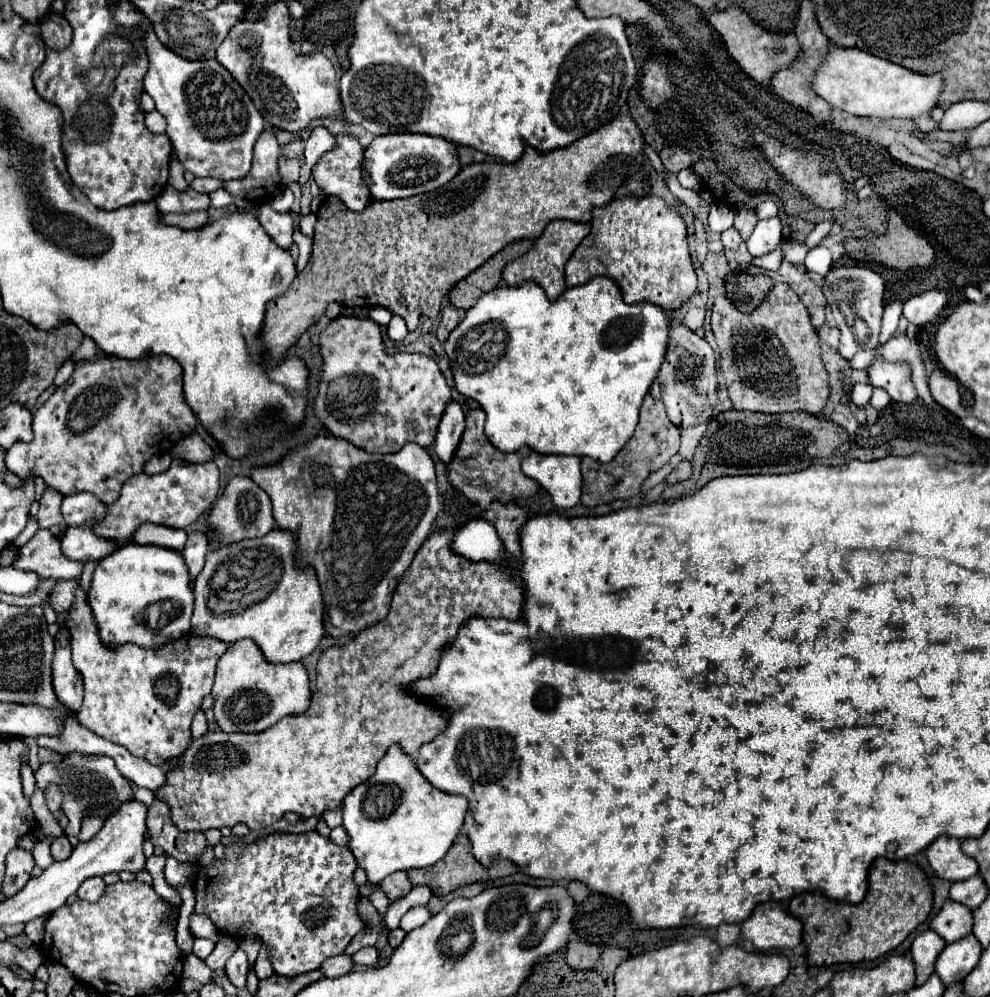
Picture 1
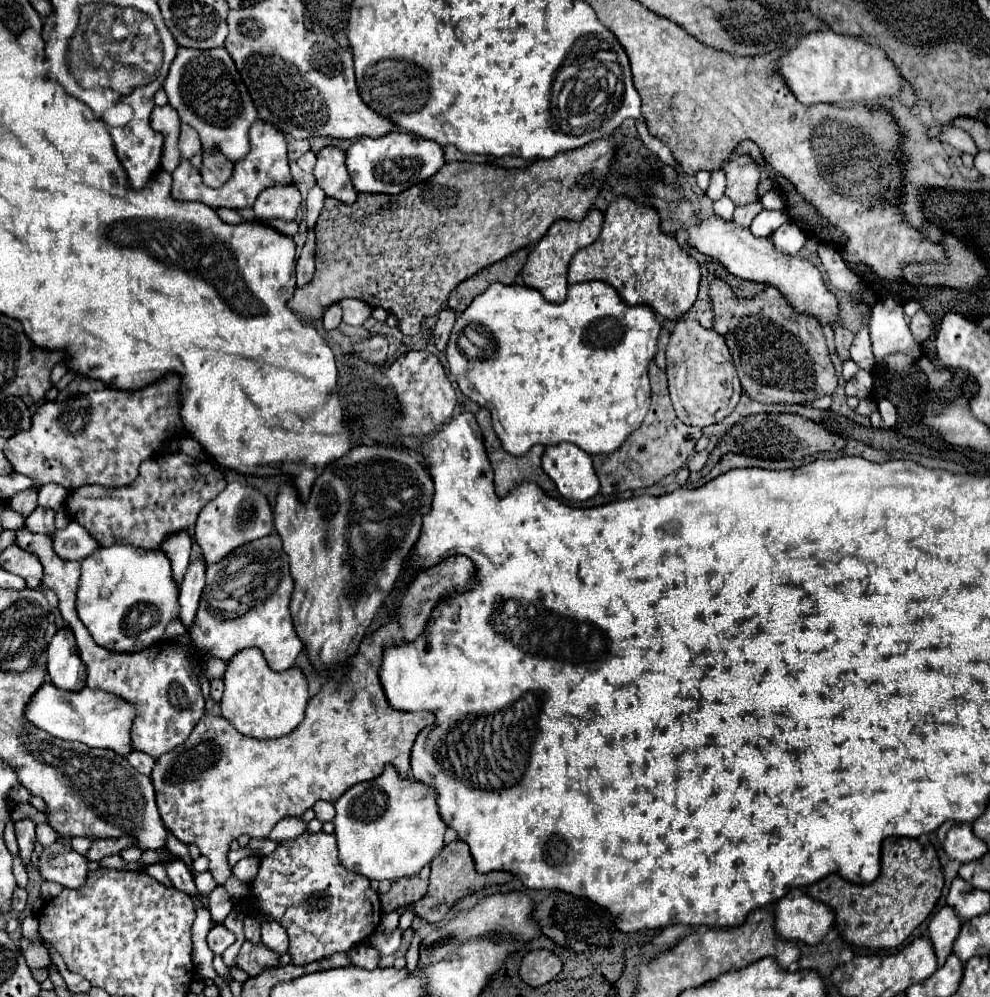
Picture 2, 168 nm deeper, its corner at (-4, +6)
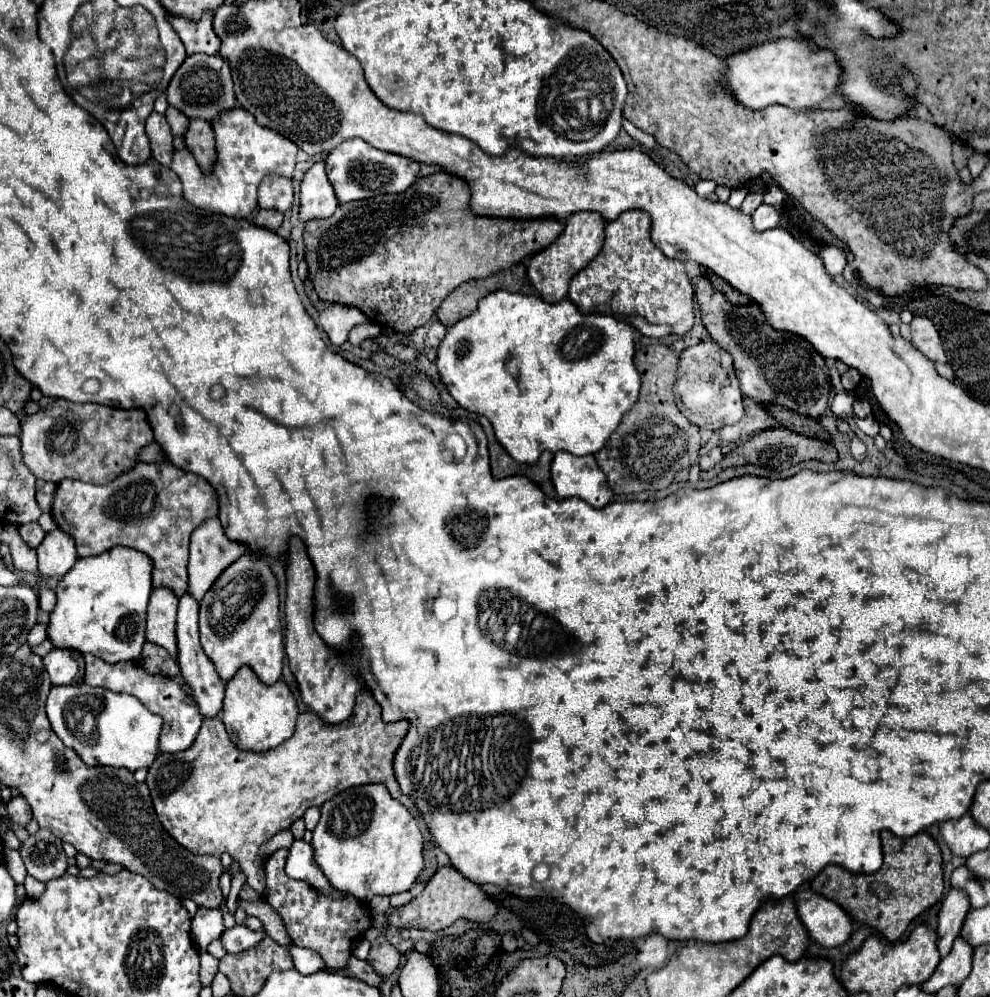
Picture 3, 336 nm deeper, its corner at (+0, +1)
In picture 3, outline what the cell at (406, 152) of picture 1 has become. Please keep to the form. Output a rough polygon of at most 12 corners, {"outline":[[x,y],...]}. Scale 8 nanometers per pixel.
{"outline":[[354,138],[324,158],[340,204],[404,192],[420,164]]}

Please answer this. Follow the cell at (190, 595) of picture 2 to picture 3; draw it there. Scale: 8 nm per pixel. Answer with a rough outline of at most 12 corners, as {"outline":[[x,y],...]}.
{"outline":[[184,594],[176,640],[184,684],[204,718],[218,716],[224,682],[202,652],[198,602]]}

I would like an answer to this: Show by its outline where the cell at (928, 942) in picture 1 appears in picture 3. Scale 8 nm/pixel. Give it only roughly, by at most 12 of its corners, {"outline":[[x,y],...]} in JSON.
{"outline":[[950,888],[938,912],[938,950],[952,948],[968,910],[968,894]]}

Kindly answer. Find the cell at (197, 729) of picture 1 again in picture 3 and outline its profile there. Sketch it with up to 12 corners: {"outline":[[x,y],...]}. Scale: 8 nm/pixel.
{"outline":[[156,588],[146,610],[146,640],[176,658],[174,592]]}

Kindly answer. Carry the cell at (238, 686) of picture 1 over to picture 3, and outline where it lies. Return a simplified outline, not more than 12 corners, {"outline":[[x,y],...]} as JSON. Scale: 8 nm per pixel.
{"outline":[[242,666],[226,684],[222,722],[240,750],[292,736],[296,700],[282,680]]}

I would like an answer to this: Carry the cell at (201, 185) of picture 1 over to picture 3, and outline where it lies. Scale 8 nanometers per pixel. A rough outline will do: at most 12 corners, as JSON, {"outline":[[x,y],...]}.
{"outline":[[190,120],[186,146],[208,170],[216,158],[212,128]]}

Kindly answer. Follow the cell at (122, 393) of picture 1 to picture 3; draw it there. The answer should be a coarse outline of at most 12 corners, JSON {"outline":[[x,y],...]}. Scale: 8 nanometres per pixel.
{"outline":[[54,400],[20,422],[36,478],[106,484],[150,444],[144,410]]}

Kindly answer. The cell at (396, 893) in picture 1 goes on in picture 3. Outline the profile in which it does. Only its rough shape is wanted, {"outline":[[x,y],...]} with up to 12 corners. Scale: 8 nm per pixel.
{"outline":[[358,692],[268,752],[208,718],[146,784],[180,846],[228,852],[264,894],[260,844],[346,788],[384,784],[406,720]]}

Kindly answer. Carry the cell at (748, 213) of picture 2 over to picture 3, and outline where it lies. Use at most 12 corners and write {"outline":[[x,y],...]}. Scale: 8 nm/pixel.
{"outline":[[750,192],[740,210],[752,214],[762,204],[762,192]]}

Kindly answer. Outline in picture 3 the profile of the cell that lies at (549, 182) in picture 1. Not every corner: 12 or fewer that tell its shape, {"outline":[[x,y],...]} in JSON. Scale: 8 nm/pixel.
{"outline":[[464,180],[348,202],[304,230],[316,294],[412,334],[462,282],[550,246],[474,216]]}

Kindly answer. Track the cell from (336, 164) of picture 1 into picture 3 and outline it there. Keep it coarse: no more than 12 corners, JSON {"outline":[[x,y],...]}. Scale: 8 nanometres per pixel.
{"outline":[[324,164],[300,184],[298,218],[328,218],[338,208]]}

